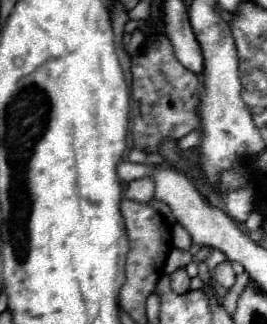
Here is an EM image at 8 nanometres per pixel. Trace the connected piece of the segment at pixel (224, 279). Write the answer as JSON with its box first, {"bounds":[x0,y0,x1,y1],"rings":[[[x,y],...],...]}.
{"bounds":[213,259,235,289],"rings":[[[227,259],[215,267],[213,277],[215,277],[215,283],[223,285],[225,289],[231,289],[233,283],[235,283],[235,271],[233,271],[233,267],[231,267],[231,263]]]}

